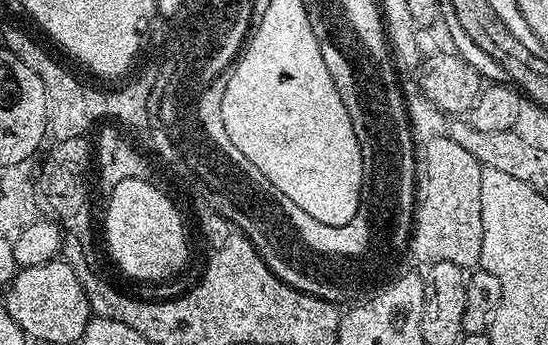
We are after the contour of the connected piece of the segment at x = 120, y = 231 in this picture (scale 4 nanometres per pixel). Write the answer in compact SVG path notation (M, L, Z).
M149 179L120 182L109 192L107 200L110 201L106 204L106 244L110 247L110 256L118 263L119 270L134 280L162 280L173 272L178 274L183 271L180 263L184 259L184 240L178 216L170 208L174 200L166 204L170 196L150 183Z

